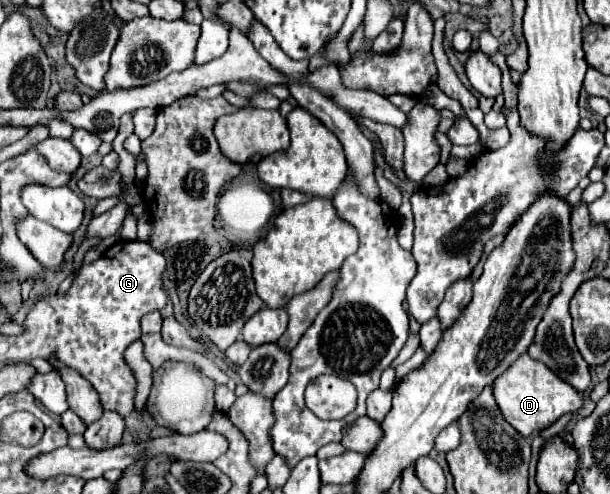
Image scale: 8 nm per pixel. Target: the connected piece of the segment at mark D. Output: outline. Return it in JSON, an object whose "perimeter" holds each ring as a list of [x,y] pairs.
{"perimeter":[[[526,353],[524,357],[518,357],[496,381],[494,381],[494,399],[500,407],[500,413],[504,419],[518,429],[520,435],[530,437],[554,421],[558,421],[562,415],[576,411],[582,405],[582,395],[572,389],[572,385],[564,383],[560,377],[556,377],[542,361],[530,359]]]}

